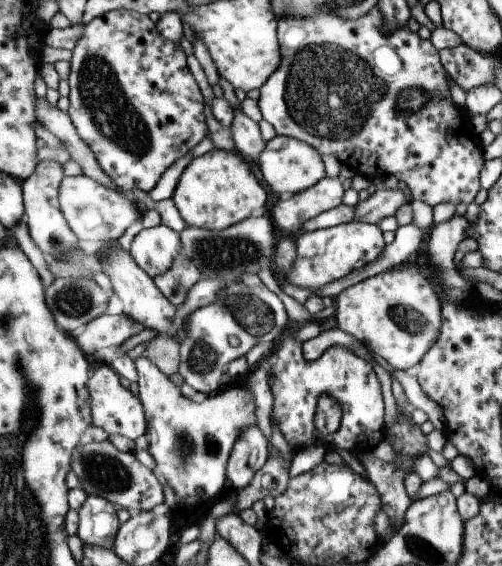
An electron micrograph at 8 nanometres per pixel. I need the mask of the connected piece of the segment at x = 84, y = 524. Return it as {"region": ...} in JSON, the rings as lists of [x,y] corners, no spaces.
{"region":[[[89,495],[79,511],[78,535],[84,544],[114,550],[114,539],[121,526],[117,510],[113,503],[102,496]]]}

